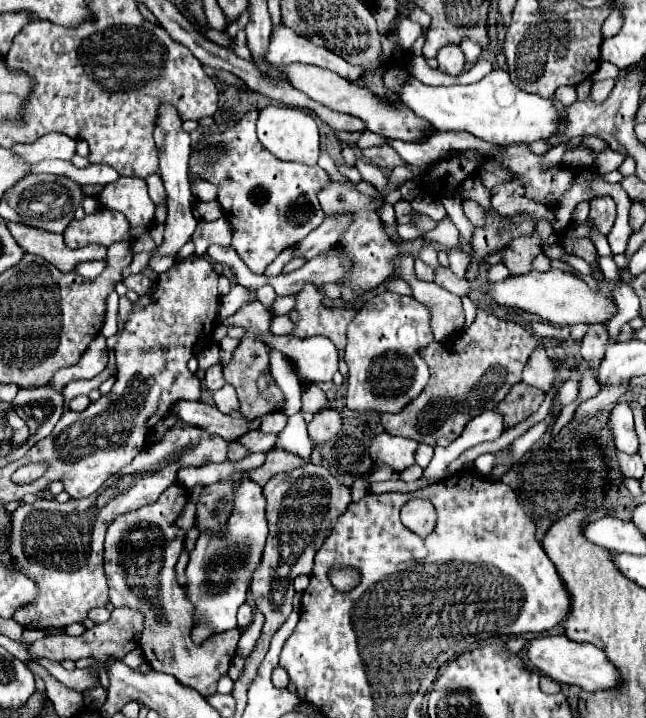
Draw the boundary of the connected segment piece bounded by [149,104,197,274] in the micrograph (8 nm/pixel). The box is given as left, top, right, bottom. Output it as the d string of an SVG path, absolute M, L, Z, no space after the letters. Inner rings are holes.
M163 104L159 108L159 118L157 118L157 128L155 128L155 144L159 150L159 176L165 184L167 190L167 220L165 220L165 240L163 244L155 250L149 266L153 268L153 272L161 274L165 270L169 270L175 262L175 254L179 252L179 248L191 238L191 234L195 232L197 226L197 218L191 212L191 204L193 204L193 194L189 188L189 154L191 154L191 140L189 134L181 128L181 118L177 116L175 108L169 104Z

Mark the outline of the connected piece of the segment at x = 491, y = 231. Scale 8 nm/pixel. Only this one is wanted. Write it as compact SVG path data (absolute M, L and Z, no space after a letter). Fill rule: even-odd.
M493 206L489 210L485 210L485 218L487 218L487 226L483 226L483 230L473 232L471 244L475 250L475 256L473 256L475 264L467 270L467 276L465 276L467 280L477 276L477 264L483 260L483 256L499 252L499 248L503 248L513 238L535 232L535 222L527 220L527 222L519 222L519 226L517 226L513 222L507 222L507 218L499 218L499 214L495 214Z

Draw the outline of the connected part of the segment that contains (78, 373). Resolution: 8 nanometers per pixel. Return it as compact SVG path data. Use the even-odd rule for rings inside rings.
M99 334L99 338L93 338L87 350L83 352L83 358L79 358L77 366L61 368L51 378L49 386L55 386L57 390L63 390L71 380L89 380L97 376L107 364L107 338Z

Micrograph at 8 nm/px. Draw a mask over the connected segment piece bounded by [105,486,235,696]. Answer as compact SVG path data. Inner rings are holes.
M183 486L167 488L155 504L147 504L135 512L121 514L107 528L105 538L105 576L109 584L109 600L115 608L133 608L145 616L141 634L143 656L157 672L175 676L181 684L195 688L203 696L217 690L217 680L227 672L233 660L233 630L221 632L205 640L201 646L191 642L193 604L187 600L183 586L175 580L175 564L183 550L185 532L175 528L175 520L183 510L187 492Z

